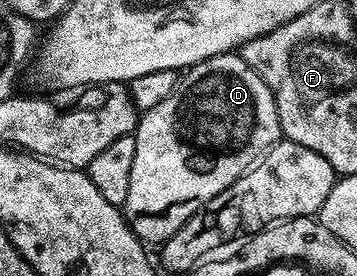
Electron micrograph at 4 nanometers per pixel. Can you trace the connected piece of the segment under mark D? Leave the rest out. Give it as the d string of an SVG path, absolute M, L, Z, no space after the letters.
M236 51L221 52L184 69L167 98L138 119L135 135L135 162L123 215L137 239L149 246L171 239L201 207L250 171L282 139L272 90Z

